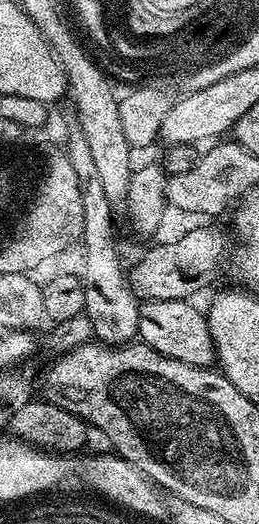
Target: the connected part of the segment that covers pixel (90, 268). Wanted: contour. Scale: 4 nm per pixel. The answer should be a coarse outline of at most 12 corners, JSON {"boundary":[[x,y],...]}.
{"boundary":[[85,136],[66,151],[84,213],[85,316],[109,347],[137,337],[140,302],[114,246],[111,200]]}

